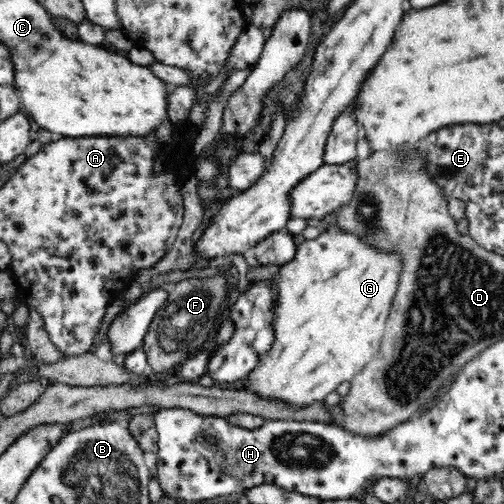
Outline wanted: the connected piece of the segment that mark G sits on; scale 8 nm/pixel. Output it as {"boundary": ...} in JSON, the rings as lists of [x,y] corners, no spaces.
{"boundary":[[[333,218],[326,219],[318,235],[305,239],[297,247],[294,260],[281,266],[279,273],[272,278],[276,281],[274,289],[280,293],[274,320],[276,340],[252,374],[248,374],[249,386],[245,389],[294,405],[323,403],[342,382],[350,382],[370,360],[380,358],[387,316],[404,266],[402,254],[400,250],[367,244],[356,233],[342,229]]]}

